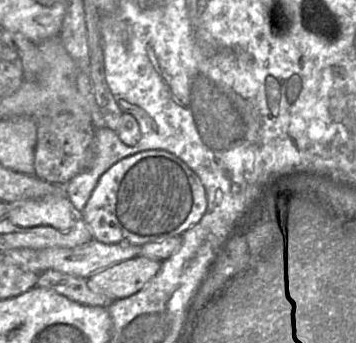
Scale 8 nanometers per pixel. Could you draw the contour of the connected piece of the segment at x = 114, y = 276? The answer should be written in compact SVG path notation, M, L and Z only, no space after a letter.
M137 256L95 272L87 279L89 288L111 301L137 293L159 271L162 261Z

